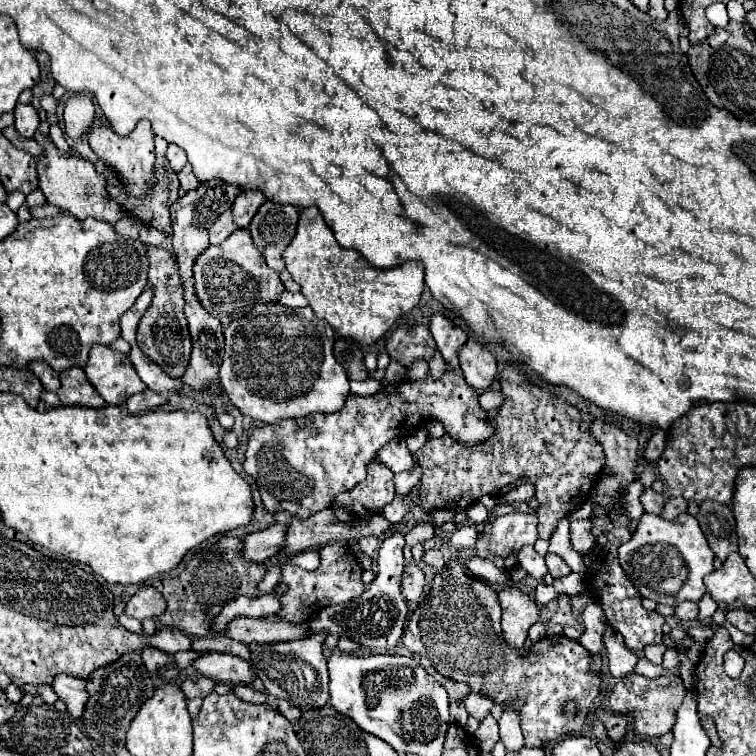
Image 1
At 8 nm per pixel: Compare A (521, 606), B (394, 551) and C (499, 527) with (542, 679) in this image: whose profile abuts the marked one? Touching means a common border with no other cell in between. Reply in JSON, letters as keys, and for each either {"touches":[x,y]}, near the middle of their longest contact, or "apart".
{"A":{"touches":[501,628]},"B":{"touches":[402,631]},"C":{"touches":[459,562]}}

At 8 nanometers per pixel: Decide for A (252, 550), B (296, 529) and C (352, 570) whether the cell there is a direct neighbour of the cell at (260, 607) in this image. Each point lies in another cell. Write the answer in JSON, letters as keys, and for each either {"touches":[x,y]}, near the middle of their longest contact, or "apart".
{"A":"apart","B":"apart","C":{"touches":[278,600]}}

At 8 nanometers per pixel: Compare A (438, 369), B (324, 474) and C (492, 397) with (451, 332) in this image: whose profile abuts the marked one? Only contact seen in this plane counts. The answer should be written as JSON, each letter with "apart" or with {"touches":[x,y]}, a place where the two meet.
{"A":{"touches":[443,358]},"B":{"touches":[453,369]},"C":"apart"}

